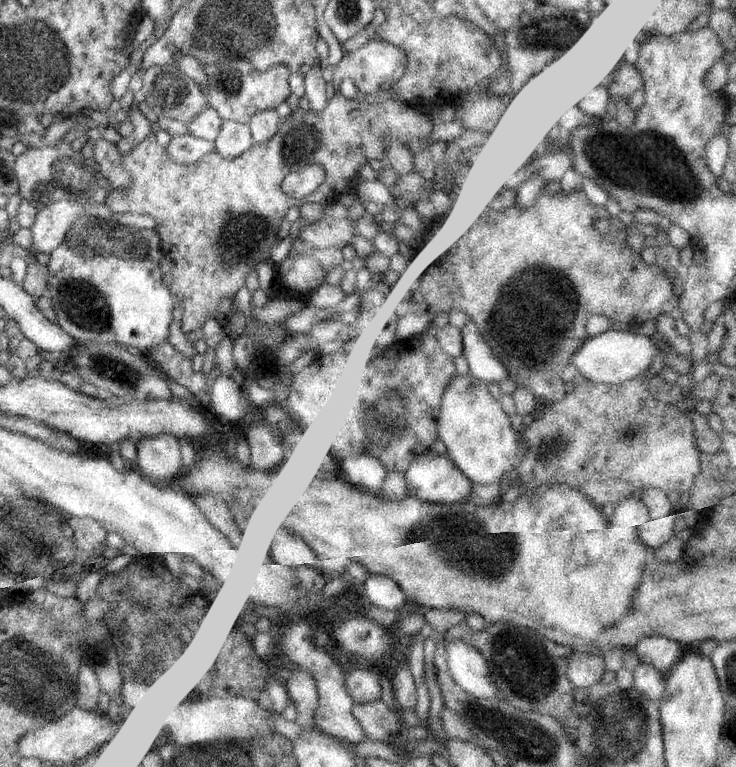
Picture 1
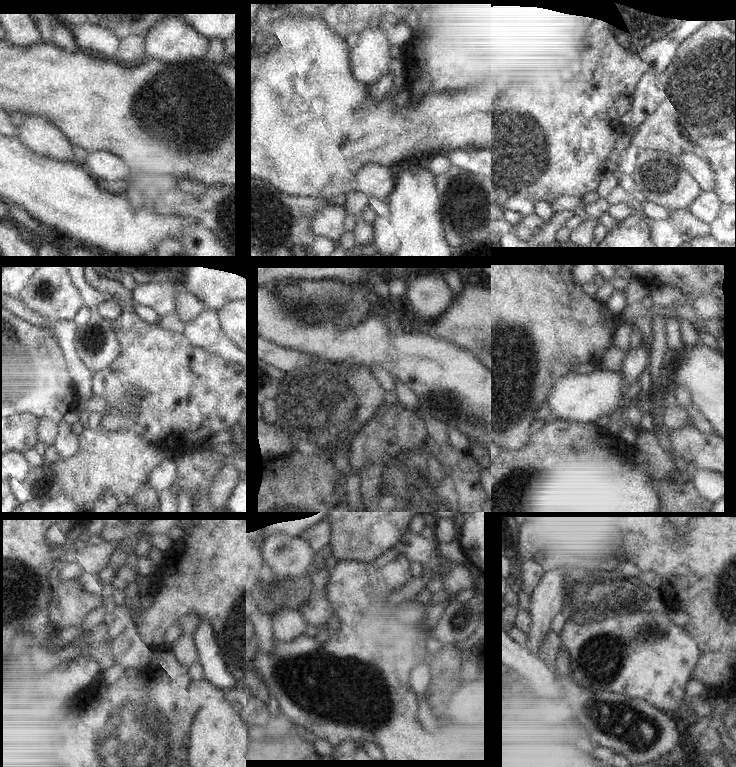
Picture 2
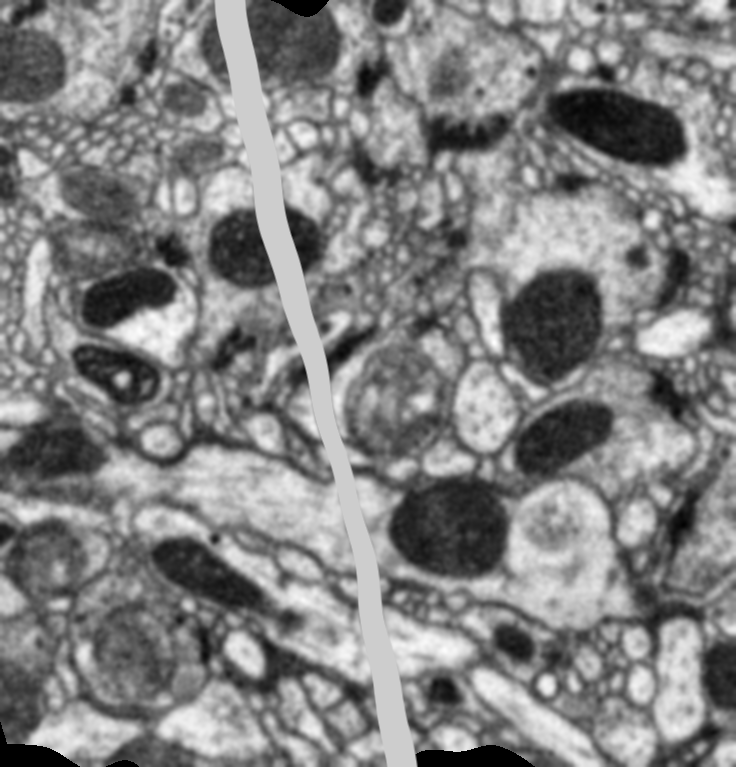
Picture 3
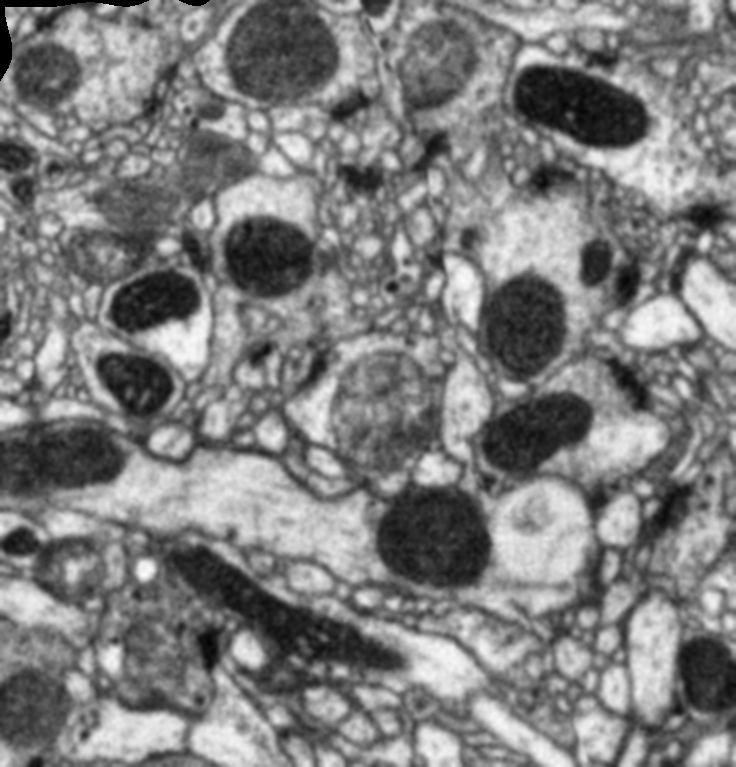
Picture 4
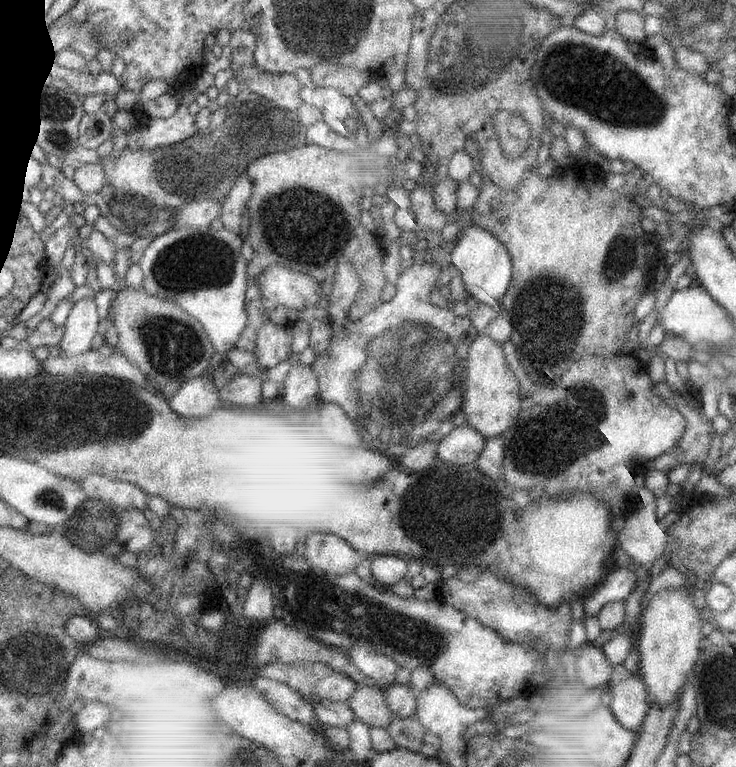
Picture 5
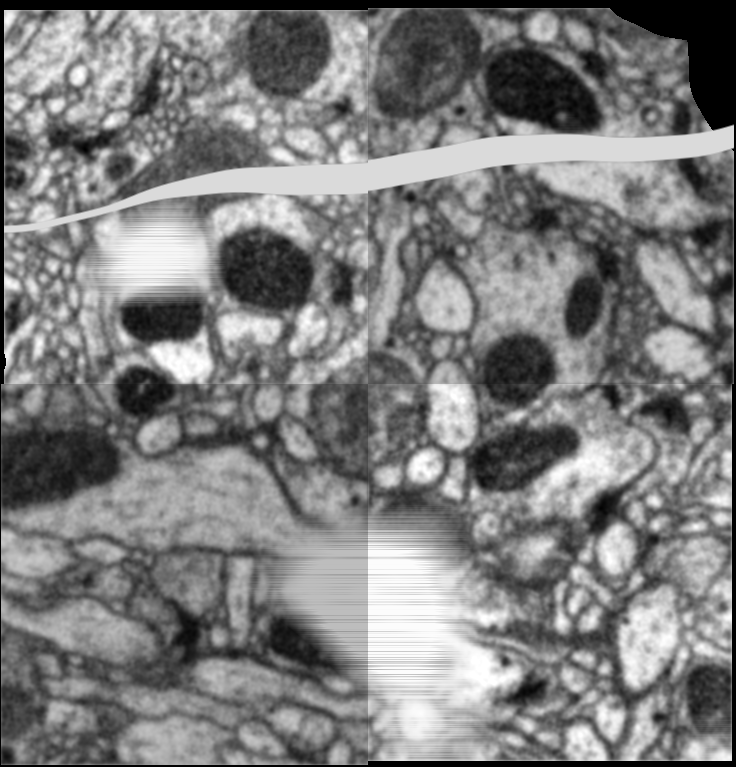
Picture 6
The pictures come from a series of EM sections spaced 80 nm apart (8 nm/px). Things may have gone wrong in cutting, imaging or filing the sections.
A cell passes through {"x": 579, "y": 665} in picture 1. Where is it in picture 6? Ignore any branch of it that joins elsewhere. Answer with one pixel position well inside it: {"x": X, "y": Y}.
{"x": 575, "y": 681}

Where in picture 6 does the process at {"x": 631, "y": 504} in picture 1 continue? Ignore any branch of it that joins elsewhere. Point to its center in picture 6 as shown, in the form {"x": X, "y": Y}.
{"x": 618, "y": 551}

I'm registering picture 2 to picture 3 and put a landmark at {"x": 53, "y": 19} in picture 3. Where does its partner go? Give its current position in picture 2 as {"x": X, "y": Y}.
{"x": 531, "y": 101}

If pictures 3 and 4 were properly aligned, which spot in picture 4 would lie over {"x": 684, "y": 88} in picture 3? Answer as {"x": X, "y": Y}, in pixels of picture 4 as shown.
{"x": 671, "y": 80}

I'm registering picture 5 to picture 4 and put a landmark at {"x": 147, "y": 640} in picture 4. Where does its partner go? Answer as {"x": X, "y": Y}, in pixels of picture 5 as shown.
{"x": 164, "y": 601}

